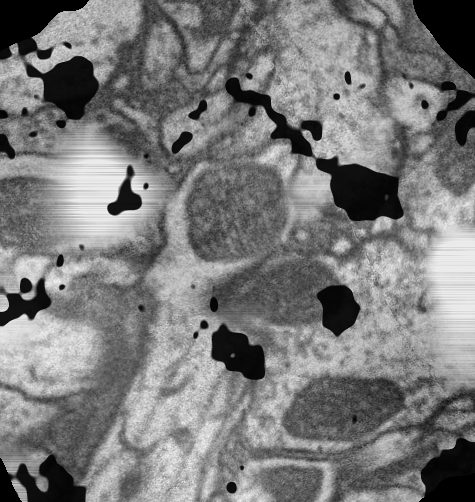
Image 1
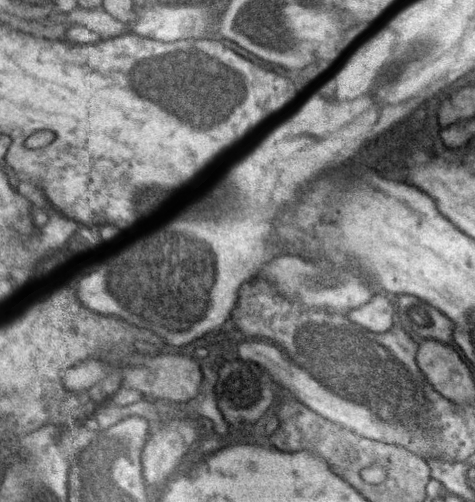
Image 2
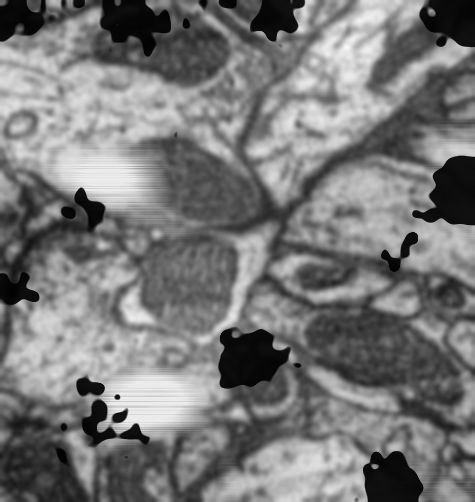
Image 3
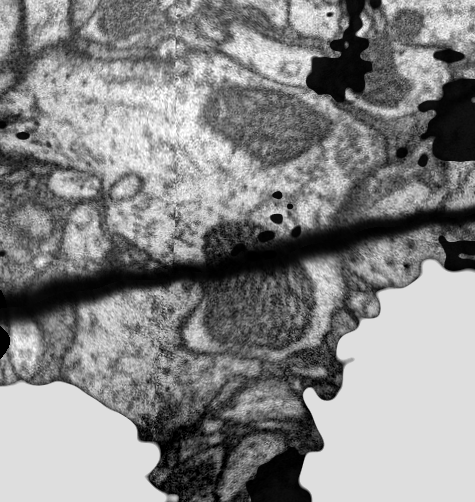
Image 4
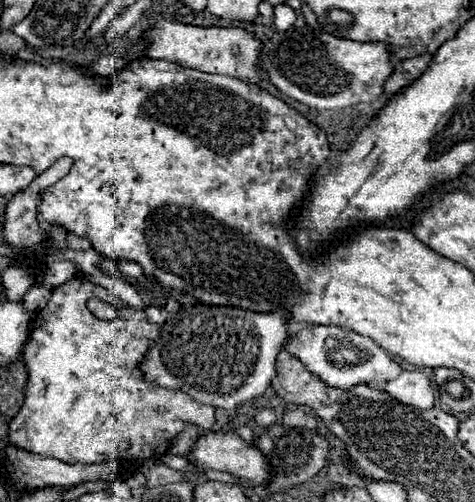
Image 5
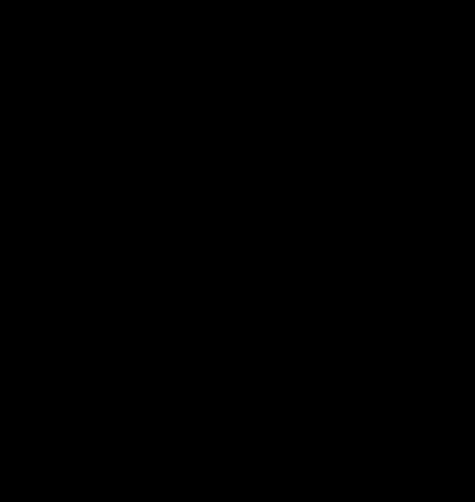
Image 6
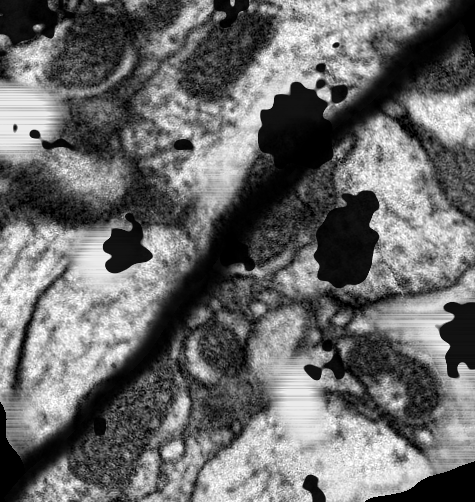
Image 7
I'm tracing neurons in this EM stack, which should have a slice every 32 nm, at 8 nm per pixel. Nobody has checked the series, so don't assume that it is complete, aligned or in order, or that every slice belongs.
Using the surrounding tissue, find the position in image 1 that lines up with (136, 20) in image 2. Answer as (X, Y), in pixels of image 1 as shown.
(424, 437)

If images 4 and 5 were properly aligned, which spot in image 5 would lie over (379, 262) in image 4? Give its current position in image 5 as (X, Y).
(329, 299)

